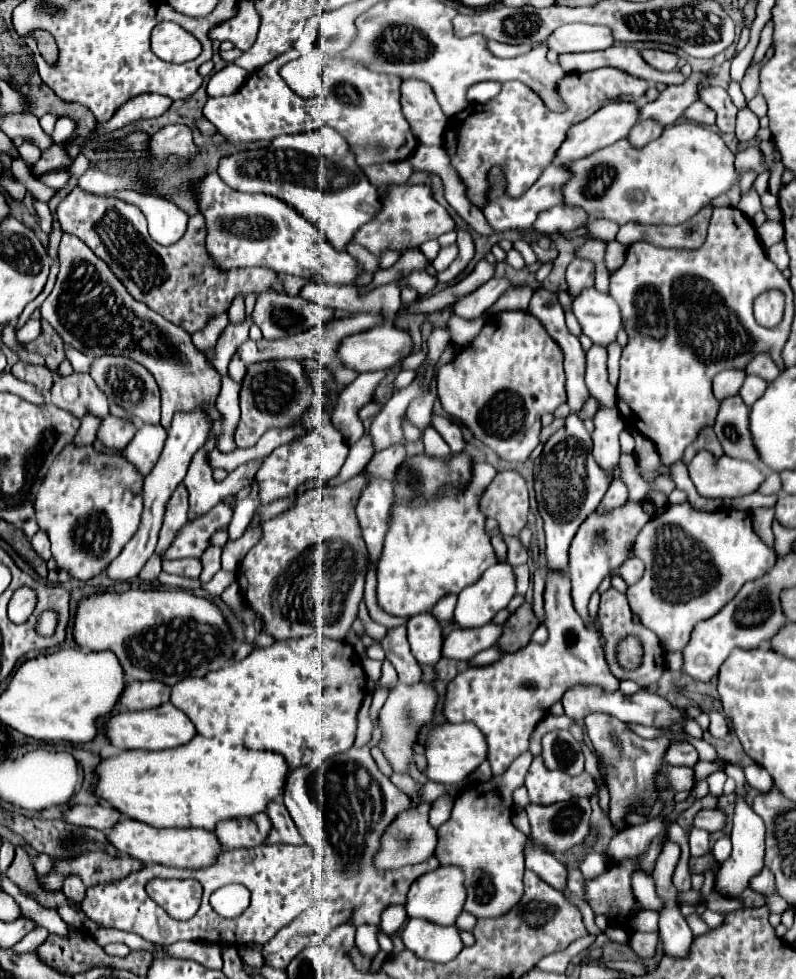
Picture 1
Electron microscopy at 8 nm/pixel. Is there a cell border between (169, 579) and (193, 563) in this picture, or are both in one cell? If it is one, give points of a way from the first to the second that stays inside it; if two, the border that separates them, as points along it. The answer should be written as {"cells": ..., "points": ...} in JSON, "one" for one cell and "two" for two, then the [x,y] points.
{"cells":"two","points":[[162,571],[168,572],[169,574],[176,574],[179,576],[186,576],[191,578],[199,577]]}

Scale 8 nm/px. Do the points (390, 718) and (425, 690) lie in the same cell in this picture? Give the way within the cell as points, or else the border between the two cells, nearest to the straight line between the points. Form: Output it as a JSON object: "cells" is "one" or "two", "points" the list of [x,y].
{"cells":"one","points":[[403,698]]}

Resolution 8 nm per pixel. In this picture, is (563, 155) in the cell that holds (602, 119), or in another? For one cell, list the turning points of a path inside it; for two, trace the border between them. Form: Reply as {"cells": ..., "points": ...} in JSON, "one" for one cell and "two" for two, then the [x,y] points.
{"cells":"one","points":[[579,149]]}

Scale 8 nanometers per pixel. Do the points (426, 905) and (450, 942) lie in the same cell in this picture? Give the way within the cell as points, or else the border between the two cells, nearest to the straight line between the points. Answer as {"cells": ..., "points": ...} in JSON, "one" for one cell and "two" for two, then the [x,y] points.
{"cells":"two","points":[[408,919],[425,919],[427,920],[427,922],[437,923],[439,926],[456,925]]}

